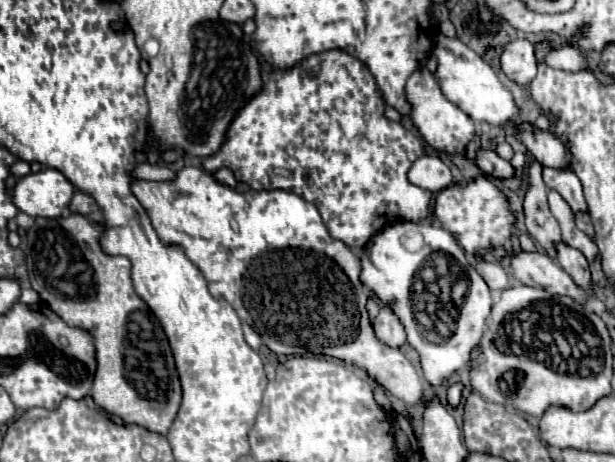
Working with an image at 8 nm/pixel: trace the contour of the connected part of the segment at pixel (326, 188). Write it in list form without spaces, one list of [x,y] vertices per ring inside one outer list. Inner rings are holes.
[[[340,49],[310,55],[292,69],[268,75],[262,89],[234,115],[218,153],[204,157],[202,167],[208,173],[228,167],[238,181],[252,189],[290,189],[290,193],[318,207],[332,237],[360,251],[386,225],[394,221],[420,221],[432,211],[432,193],[408,181],[412,163],[424,155],[424,142],[402,123],[390,121],[384,109],[384,97],[370,69],[356,57]],[[276,169],[286,169],[290,175],[278,175]]]

